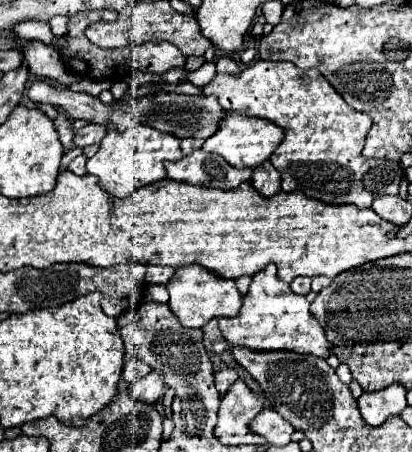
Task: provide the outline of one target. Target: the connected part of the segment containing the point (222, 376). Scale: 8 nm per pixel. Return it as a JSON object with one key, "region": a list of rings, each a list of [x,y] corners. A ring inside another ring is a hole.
{"region":[[[222,369],[214,377],[216,377],[216,389],[220,391],[220,395],[224,395],[230,389],[230,385],[238,379],[238,373],[234,369]]]}

